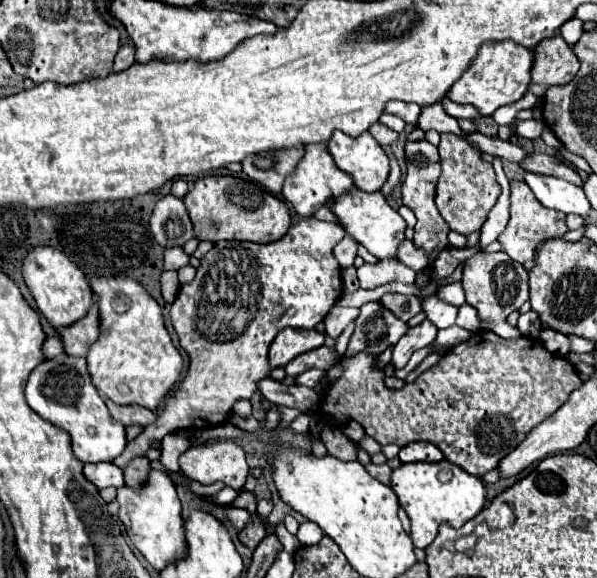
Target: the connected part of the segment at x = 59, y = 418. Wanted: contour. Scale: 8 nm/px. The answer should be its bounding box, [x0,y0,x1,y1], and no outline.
[26,355,126,489]

